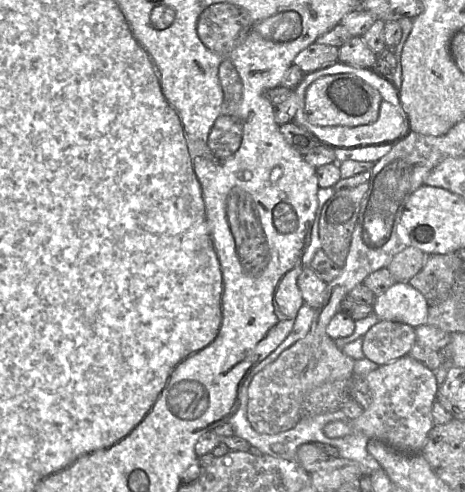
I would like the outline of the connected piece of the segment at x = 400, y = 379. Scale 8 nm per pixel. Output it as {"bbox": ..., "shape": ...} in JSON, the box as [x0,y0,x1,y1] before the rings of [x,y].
{"bbox":[323,355,438,454],"shape":[[[410,355],[378,366],[365,377],[371,393],[367,409],[355,419],[333,421],[323,428],[328,438],[342,438],[363,434],[368,439],[380,441],[390,448],[408,454],[422,453],[429,432],[435,426],[432,407],[436,402],[438,382],[434,372]]]}

